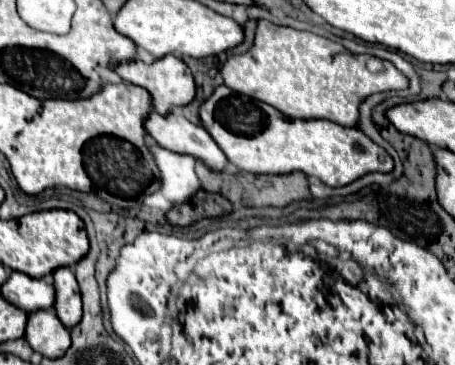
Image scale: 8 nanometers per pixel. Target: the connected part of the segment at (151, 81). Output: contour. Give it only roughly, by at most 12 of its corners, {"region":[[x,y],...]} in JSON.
{"region":[[165,55],[115,65],[121,79],[147,89],[167,115],[195,95],[189,67]]}

